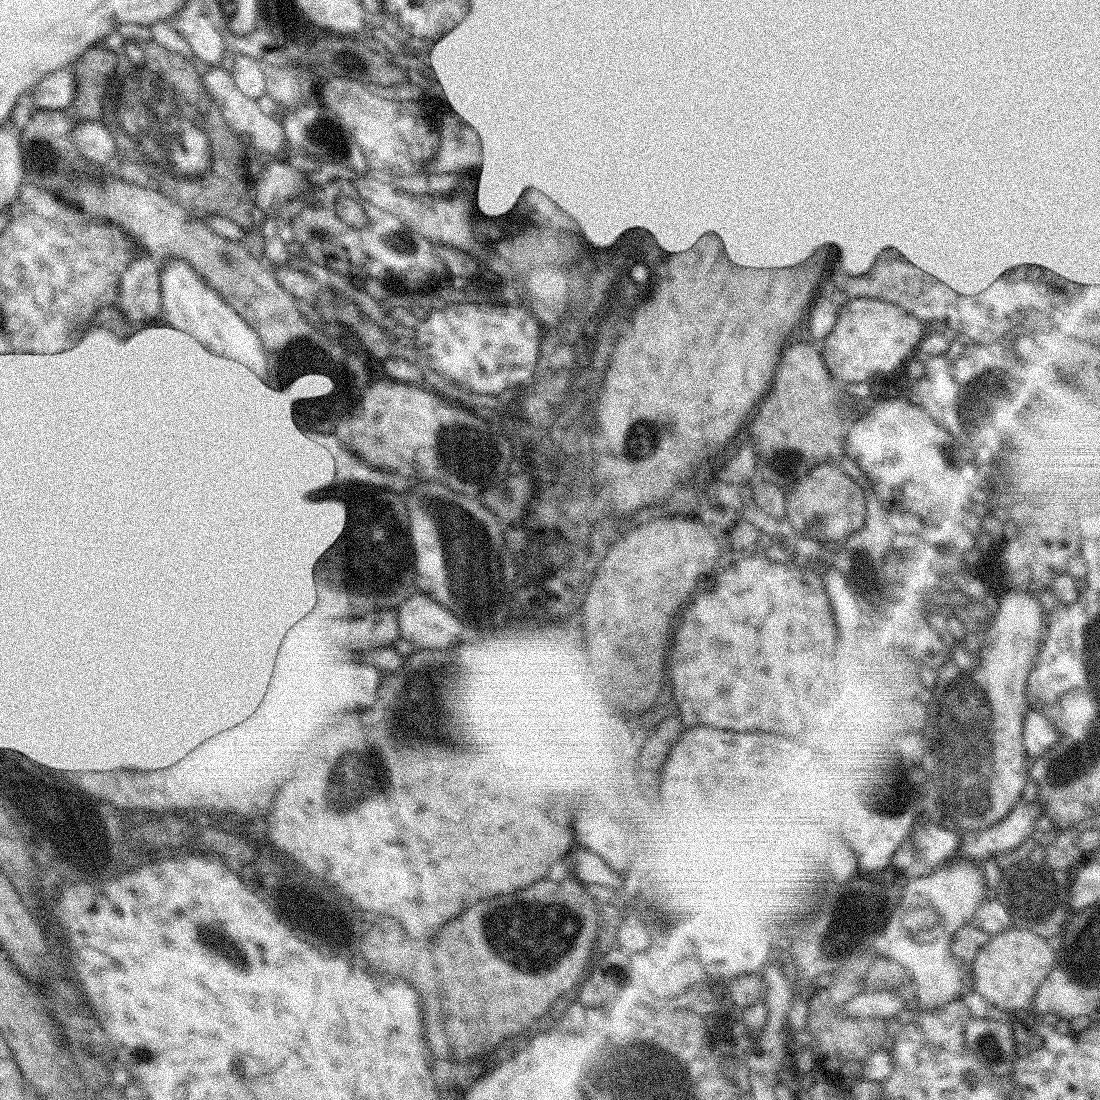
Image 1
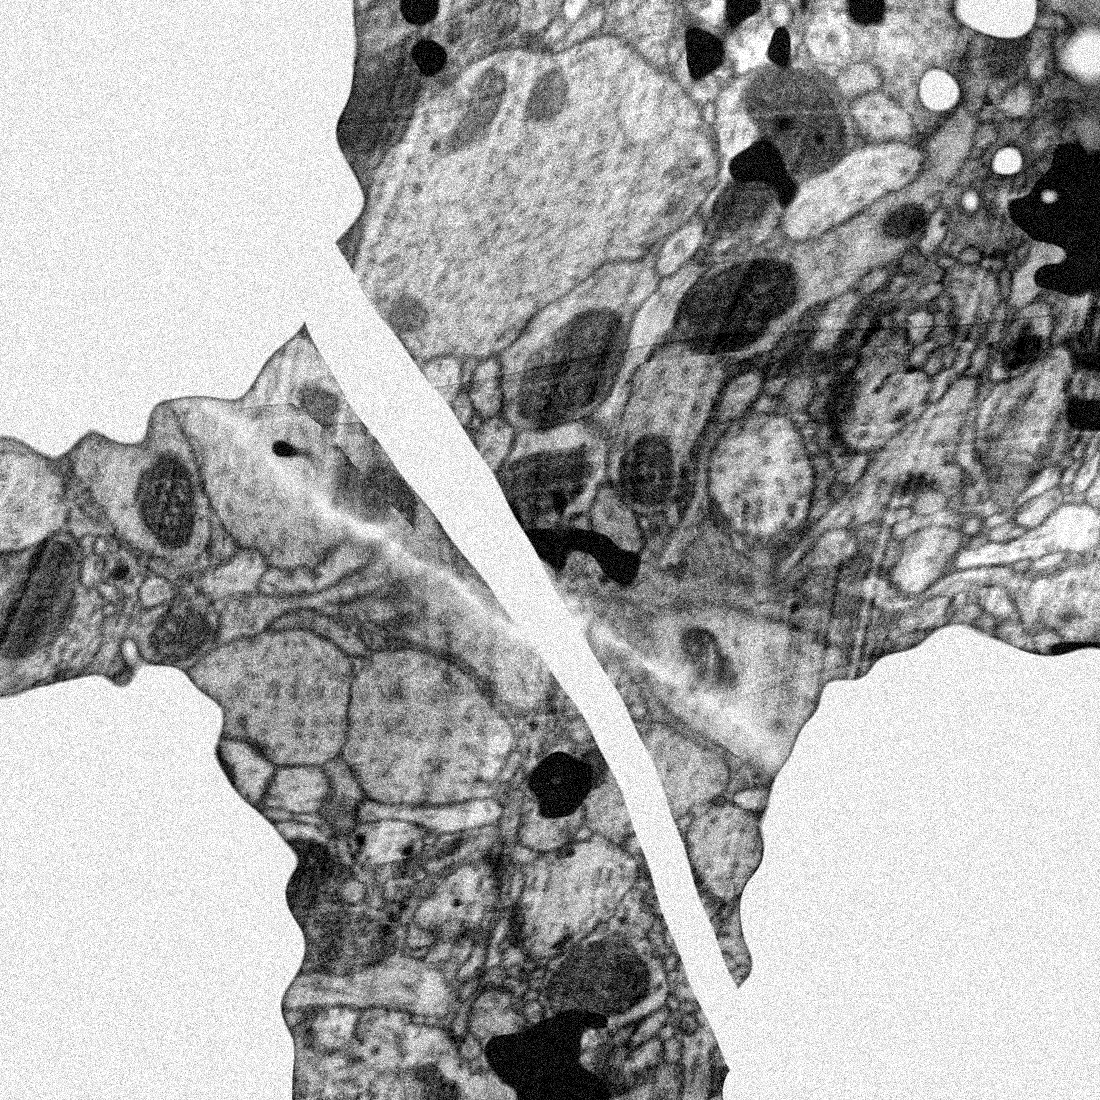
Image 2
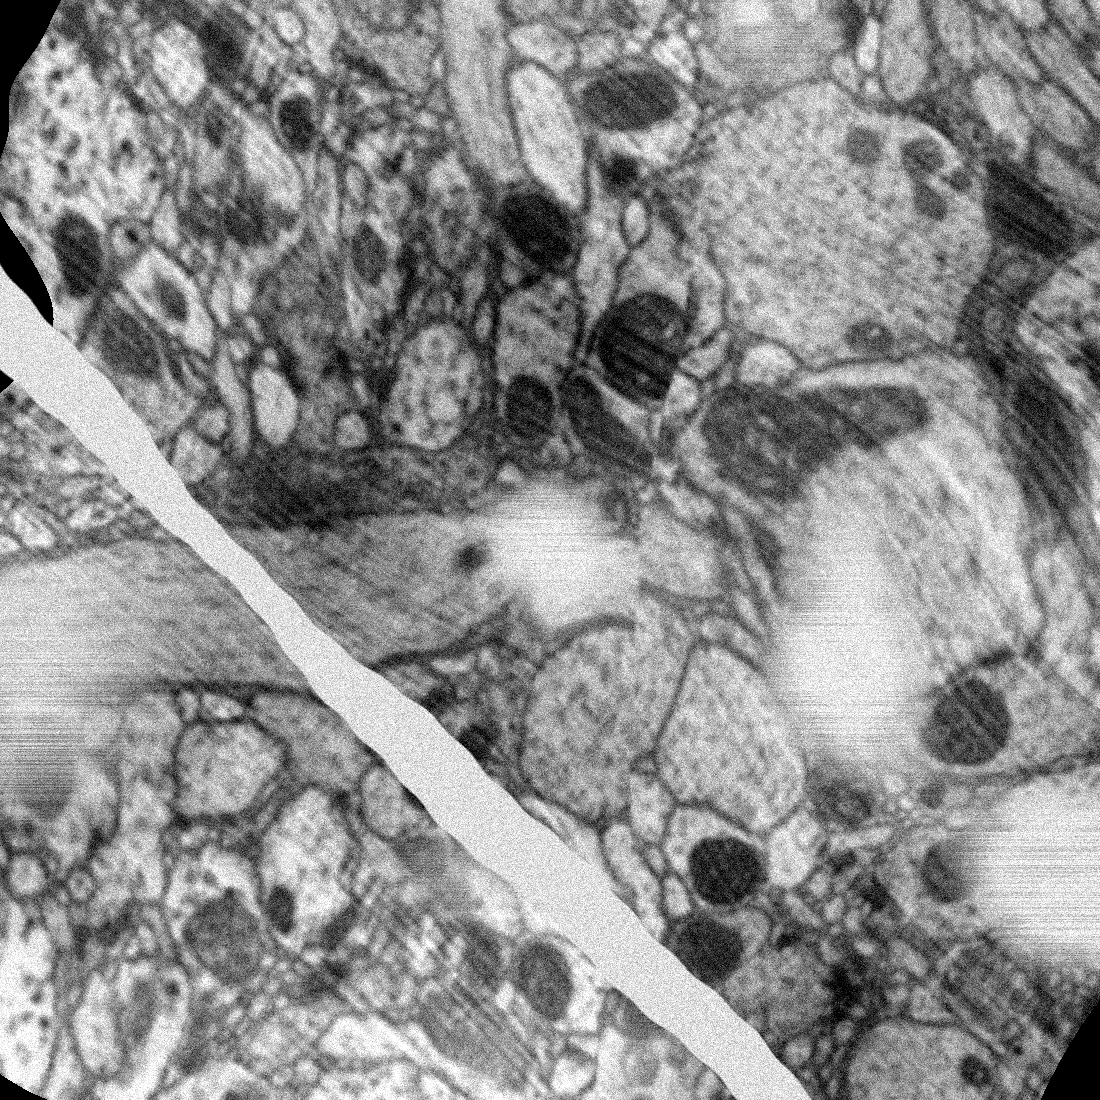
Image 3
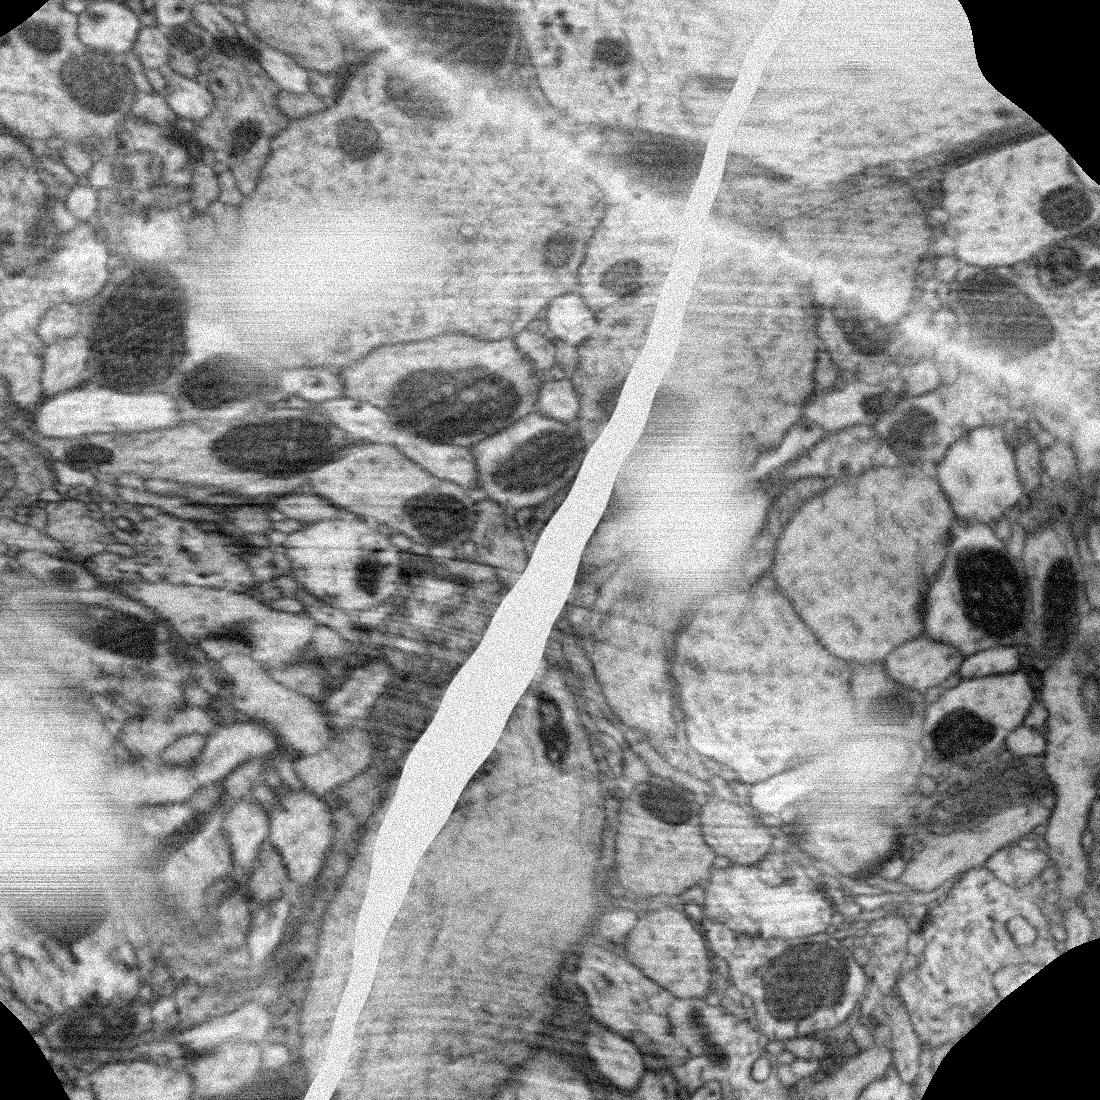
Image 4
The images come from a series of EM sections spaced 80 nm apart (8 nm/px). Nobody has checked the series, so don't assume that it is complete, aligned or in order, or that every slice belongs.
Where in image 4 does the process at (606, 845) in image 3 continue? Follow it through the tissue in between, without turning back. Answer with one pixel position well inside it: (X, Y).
(921, 664)

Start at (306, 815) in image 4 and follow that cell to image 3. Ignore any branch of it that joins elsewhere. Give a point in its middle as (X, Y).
(192, 459)

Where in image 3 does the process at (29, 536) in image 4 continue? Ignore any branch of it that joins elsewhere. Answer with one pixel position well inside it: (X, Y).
(323, 33)

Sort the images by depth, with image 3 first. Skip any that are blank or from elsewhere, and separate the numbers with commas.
3, 1, 2, 4

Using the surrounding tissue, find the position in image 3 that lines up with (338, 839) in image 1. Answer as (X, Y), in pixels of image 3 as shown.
(942, 424)

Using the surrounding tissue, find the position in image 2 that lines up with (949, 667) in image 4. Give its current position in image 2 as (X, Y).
(268, 804)

